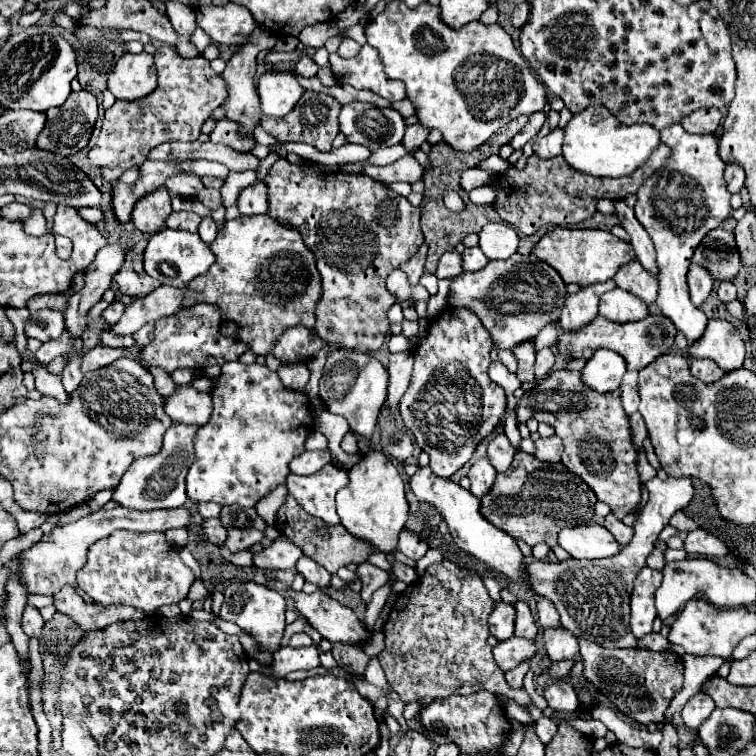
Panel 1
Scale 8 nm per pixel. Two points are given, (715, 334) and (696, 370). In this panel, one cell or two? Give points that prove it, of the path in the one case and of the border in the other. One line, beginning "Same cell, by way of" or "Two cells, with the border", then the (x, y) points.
Two cells, with the border (689, 357), (713, 360), (714, 362), (716, 362), (718, 366), (720, 366), (720, 368), (722, 368), (722, 370), (725, 370), (727, 373)

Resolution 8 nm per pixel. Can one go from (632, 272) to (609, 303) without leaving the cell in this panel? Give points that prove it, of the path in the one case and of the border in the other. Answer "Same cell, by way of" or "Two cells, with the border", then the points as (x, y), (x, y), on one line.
Two cells, with the border (617, 287), (634, 294), (634, 296), (637, 296), (638, 298), (640, 298), (640, 300), (643, 300), (646, 304), (649, 305)

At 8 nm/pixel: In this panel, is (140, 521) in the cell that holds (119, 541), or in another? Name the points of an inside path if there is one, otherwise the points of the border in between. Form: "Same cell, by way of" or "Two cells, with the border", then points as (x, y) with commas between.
Two cells, with the border (77, 585), (78, 570), (86, 564), (90, 546), (107, 538), (112, 532), (123, 530), (135, 531), (135, 533), (164, 533)

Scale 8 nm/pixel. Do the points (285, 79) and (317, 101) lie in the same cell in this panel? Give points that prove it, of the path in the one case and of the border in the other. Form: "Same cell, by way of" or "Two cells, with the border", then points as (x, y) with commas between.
Two cells, with the border (263, 117), (286, 117), (292, 111), (292, 108), (296, 107), (296, 104), (300, 101), (300, 98), (302, 97), (302, 94), (305, 91)

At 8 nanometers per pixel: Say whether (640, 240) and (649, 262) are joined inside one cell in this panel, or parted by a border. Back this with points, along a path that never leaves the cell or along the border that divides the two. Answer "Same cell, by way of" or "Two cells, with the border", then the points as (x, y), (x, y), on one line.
Same cell, by way of (643, 251)

